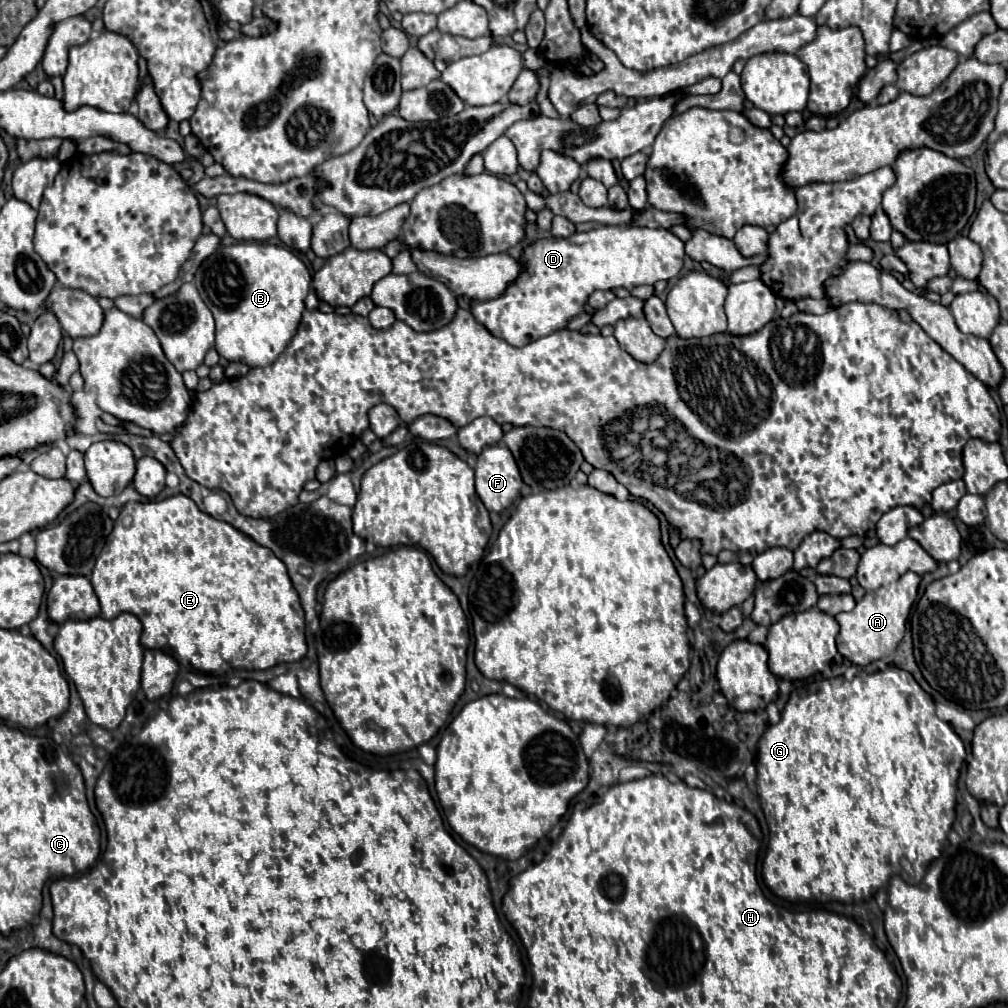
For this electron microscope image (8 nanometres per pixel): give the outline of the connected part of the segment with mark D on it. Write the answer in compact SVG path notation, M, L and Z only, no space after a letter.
M601 225L587 233L575 233L569 239L537 239L523 249L519 263L523 271L513 283L507 285L503 295L489 301L471 301L471 315L481 323L491 335L505 339L513 347L523 347L539 337L551 335L565 329L567 323L583 313L587 299L597 289L633 289L637 285L653 285L657 281L673 279L685 259L685 243L671 235L667 229L647 229L647 227L627 227L627 225Z

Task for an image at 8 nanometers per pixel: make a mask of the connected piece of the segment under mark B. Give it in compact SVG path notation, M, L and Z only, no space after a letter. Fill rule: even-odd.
M233 243L229 247L223 247L223 249L217 249L211 257L207 257L201 267L197 269L195 273L195 285L197 285L197 291L203 299L203 303L211 309L213 317L215 317L215 323L217 323L217 329L215 329L215 349L221 357L225 357L227 361L239 361L239 363L245 363L249 367L263 367L263 365L271 365L279 353L289 345L289 341L293 339L293 335L297 333L297 327L299 327L299 321L301 321L301 311L305 311L305 305L301 305L309 293L309 287L311 287L311 273L307 269L307 265L287 247L281 247L281 245L269 245L269 243Z

